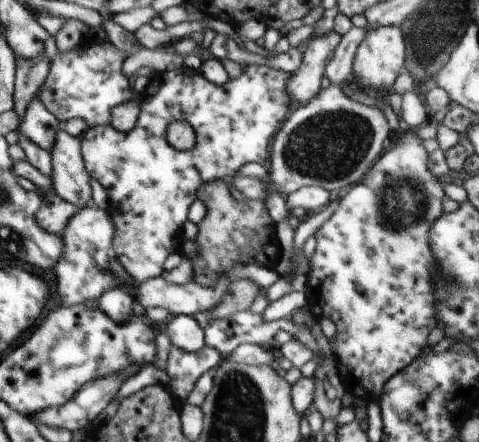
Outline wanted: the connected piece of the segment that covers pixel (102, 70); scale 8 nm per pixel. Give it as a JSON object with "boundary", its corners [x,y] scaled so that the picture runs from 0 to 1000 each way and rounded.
{"boundary":[[[180,90],[138,120],[121,115],[104,140],[106,165],[84,195],[79,224],[127,278],[150,265],[167,265],[180,274],[184,290],[223,285],[234,269],[238,242],[263,229],[292,226],[294,210],[280,210],[271,201],[271,183],[255,165],[259,133],[263,120],[242,111],[230,93],[200,97],[196,90]]]}

